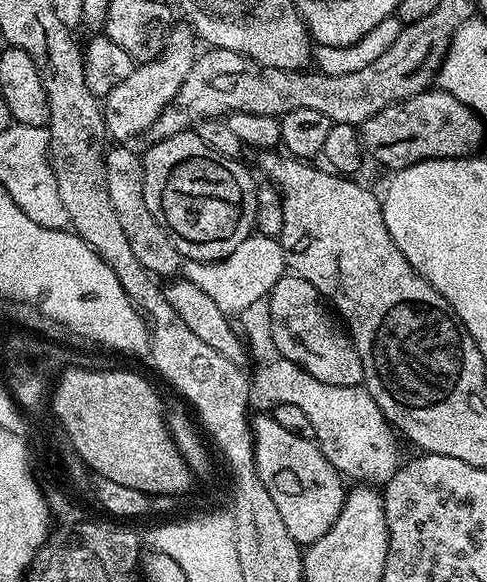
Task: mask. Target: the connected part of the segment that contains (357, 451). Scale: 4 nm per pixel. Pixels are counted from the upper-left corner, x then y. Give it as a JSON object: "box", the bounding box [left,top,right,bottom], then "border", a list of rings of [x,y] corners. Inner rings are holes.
{"box":[239,298,399,485],"border":[[[262,298],[248,305],[240,311],[239,331],[247,344],[248,354],[251,359],[257,362],[257,368],[251,371],[251,391],[254,396],[266,399],[269,405],[278,403],[287,403],[289,405],[299,405],[303,413],[307,413],[307,421],[311,421],[313,430],[313,439],[318,447],[327,457],[327,461],[336,471],[340,471],[346,480],[357,479],[353,481],[368,481],[373,485],[384,484],[386,479],[391,478],[399,466],[397,459],[397,439],[395,428],[384,413],[379,409],[375,397],[363,385],[356,387],[344,387],[343,385],[329,385],[323,381],[317,380],[311,373],[305,371],[296,364],[295,361],[288,360],[281,355],[276,348],[275,340],[271,333],[271,305],[268,298]]]}

